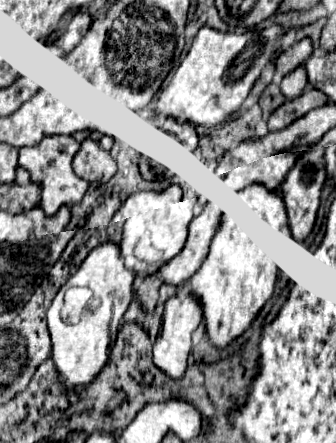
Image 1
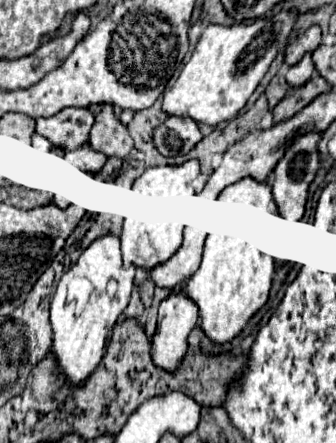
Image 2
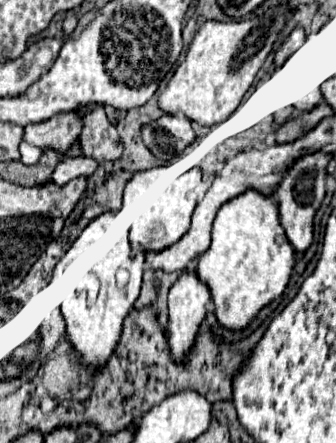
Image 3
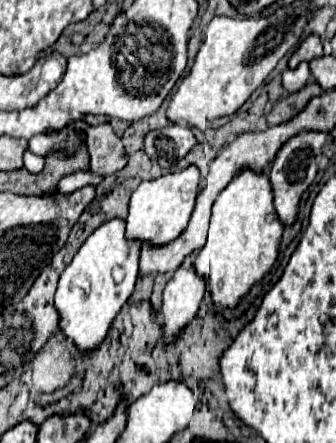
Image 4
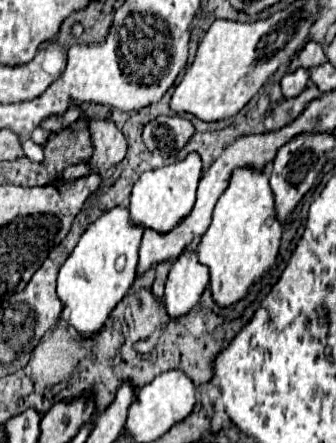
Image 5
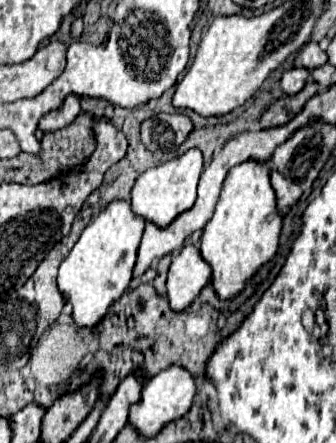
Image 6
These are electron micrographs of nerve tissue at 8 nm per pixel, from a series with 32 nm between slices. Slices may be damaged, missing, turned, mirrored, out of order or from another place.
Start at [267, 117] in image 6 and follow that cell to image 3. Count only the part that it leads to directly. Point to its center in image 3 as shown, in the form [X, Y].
[303, 125]

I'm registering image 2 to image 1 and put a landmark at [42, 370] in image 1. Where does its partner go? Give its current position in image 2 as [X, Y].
[39, 374]

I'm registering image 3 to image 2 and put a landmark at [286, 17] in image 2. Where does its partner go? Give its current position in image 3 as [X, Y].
[271, 21]

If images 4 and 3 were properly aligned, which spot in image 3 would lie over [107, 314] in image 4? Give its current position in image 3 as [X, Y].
[115, 315]

